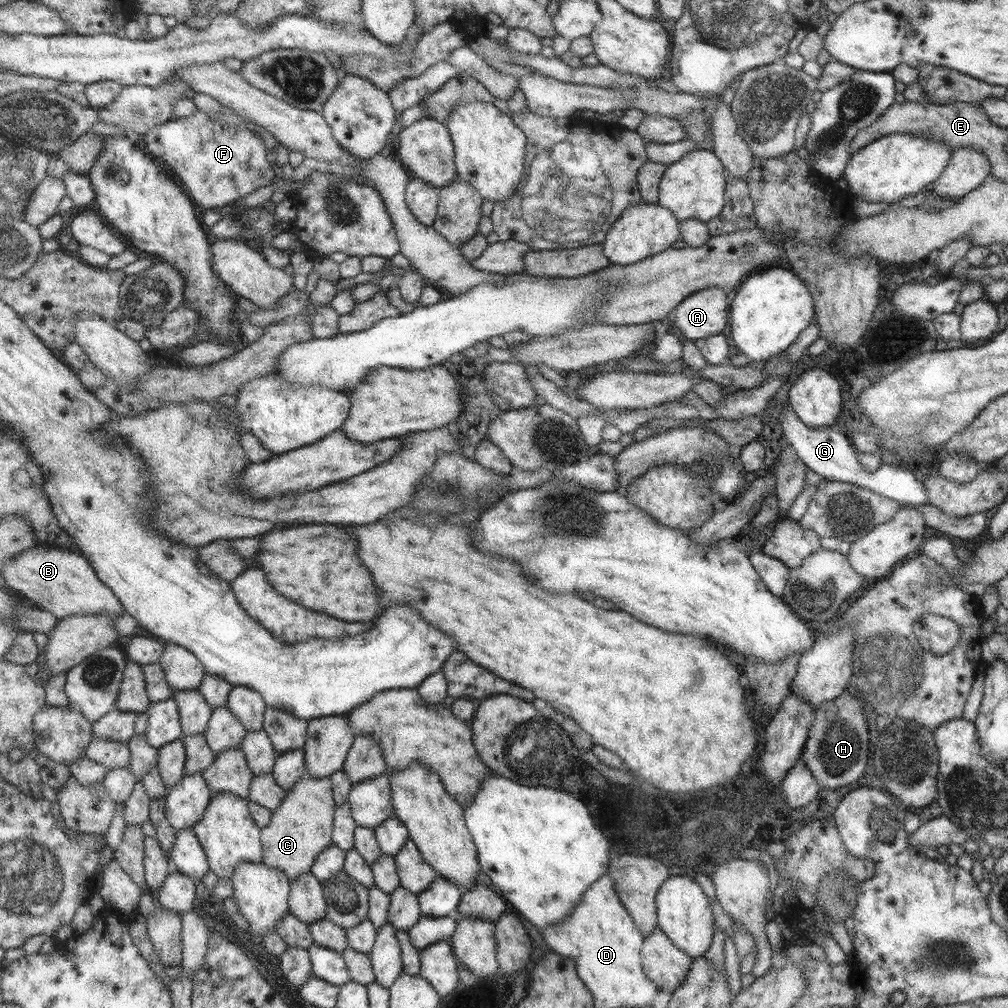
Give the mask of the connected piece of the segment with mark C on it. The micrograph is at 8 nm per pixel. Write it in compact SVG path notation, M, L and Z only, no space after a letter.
M303 776L299 782L286 794L282 806L277 809L271 819L270 825L262 832L263 863L269 868L277 868L285 872L293 882L303 874L311 874L313 864L320 852L323 852L327 845L333 843L332 834L334 831L334 818L337 814L338 804L334 798L333 780L331 777L315 779L311 776Z

